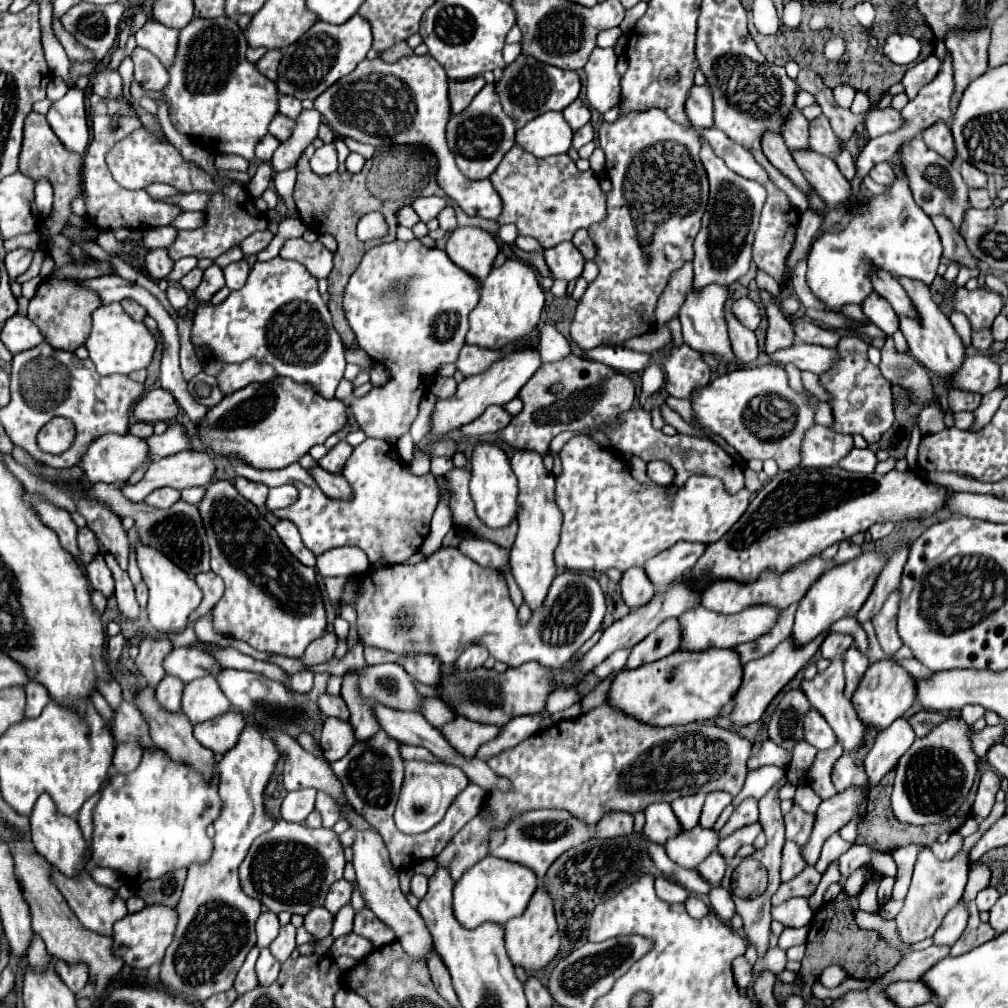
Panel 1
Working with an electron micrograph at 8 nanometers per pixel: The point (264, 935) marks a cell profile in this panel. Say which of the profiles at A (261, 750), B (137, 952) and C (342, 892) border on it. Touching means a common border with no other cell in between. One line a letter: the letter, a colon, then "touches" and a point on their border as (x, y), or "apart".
A: touches (254, 927)
B: apart
C: apart

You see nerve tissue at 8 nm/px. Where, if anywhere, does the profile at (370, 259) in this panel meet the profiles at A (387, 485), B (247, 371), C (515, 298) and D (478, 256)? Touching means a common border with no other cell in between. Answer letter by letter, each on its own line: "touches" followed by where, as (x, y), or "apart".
A: touches (377, 437)
B: apart
C: touches (470, 312)
D: touches (458, 266)

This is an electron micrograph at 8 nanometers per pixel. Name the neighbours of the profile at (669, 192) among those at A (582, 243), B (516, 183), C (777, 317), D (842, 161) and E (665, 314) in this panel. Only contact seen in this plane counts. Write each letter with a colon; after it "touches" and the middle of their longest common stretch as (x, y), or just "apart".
A: touches (594, 243)
B: touches (605, 213)
C: apart
D: apart
E: touches (664, 288)

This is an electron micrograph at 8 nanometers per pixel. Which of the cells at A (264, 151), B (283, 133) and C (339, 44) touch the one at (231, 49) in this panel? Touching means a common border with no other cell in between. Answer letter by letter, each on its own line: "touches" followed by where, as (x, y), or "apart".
A: touches (257, 143)
B: touches (270, 122)
C: touches (276, 88)

